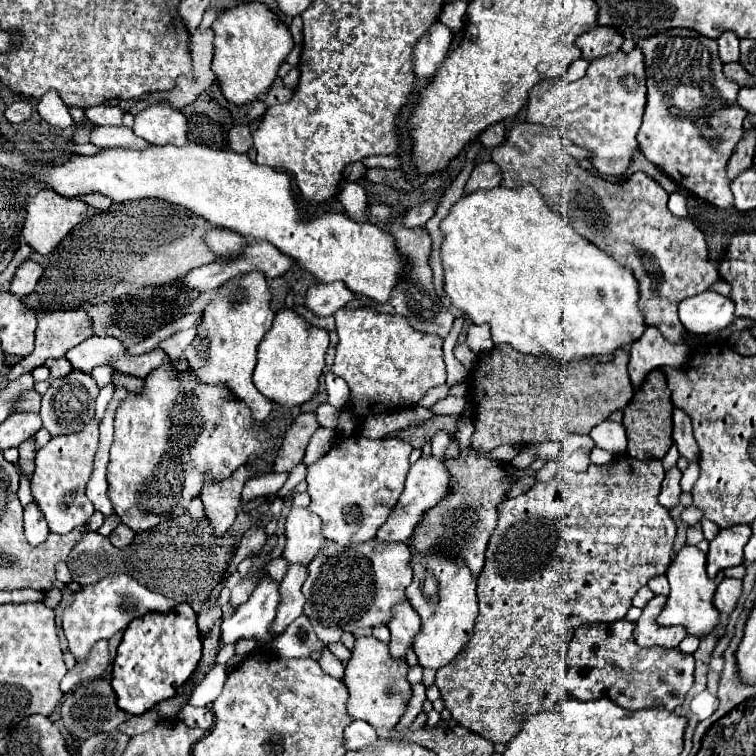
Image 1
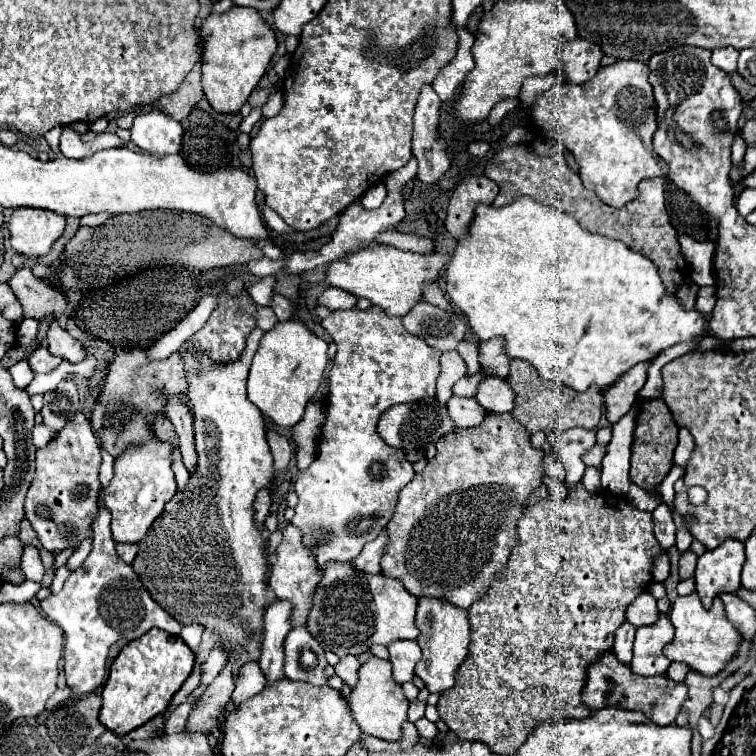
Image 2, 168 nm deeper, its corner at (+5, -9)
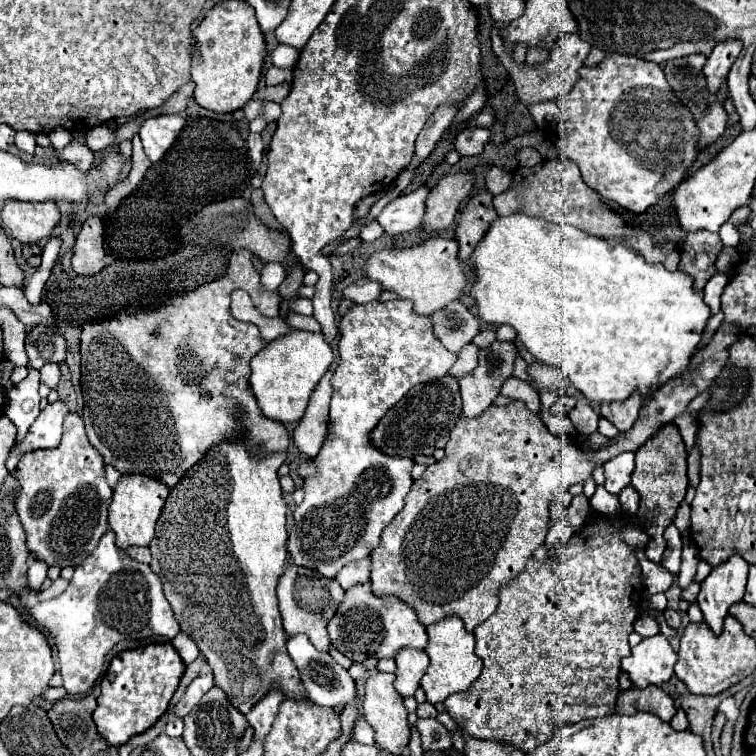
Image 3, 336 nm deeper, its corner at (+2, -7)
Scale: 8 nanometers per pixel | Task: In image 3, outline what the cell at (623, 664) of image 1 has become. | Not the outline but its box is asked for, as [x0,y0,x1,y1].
[617,686,677,722]

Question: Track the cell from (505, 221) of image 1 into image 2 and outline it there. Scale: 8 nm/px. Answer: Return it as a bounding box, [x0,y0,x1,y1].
[446,196,706,390]

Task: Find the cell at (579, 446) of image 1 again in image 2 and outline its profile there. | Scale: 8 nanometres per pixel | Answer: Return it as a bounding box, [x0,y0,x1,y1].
[556,428,596,488]

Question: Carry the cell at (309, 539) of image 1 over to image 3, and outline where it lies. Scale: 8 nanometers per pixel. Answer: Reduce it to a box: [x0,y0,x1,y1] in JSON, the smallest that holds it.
[277,564,345,652]

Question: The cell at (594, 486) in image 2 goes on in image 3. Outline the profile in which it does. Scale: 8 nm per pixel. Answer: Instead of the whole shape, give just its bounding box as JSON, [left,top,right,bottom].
[591,486,621,516]

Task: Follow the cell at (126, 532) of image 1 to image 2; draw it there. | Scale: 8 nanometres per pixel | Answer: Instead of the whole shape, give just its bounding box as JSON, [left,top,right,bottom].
[116,544,138,564]

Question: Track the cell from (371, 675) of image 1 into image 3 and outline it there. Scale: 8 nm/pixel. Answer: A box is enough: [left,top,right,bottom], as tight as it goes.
[363,672,411,754]

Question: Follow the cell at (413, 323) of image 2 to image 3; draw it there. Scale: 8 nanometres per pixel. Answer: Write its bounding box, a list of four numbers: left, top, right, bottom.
[431,302,479,352]

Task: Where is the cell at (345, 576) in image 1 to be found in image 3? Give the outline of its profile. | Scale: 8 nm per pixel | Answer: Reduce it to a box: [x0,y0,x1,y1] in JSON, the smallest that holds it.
[329,582,427,662]

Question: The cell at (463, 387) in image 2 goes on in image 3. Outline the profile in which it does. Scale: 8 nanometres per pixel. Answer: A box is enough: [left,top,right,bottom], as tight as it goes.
[459,340,517,418]

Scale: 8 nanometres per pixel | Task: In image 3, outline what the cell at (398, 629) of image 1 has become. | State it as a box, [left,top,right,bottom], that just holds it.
[395,650,429,698]

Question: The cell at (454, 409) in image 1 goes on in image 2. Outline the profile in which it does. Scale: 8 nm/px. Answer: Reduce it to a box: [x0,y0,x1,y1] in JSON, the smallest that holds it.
[436,352,466,404]

